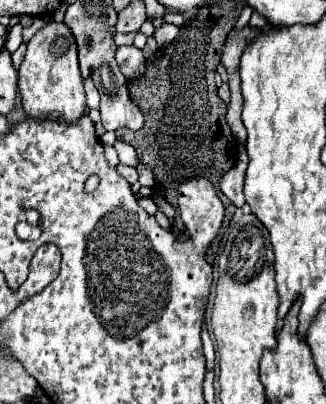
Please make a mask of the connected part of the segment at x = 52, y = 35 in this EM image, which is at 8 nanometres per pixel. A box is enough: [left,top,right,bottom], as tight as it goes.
[17,21,87,123]

